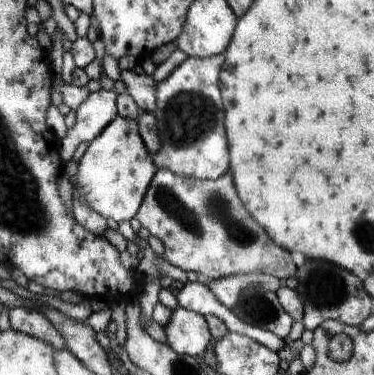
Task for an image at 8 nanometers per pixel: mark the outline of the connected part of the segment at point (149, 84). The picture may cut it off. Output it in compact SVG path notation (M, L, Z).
M121 71L120 80L126 85L126 92L136 101L140 112L153 113L157 107L157 82L146 73L135 71Z

